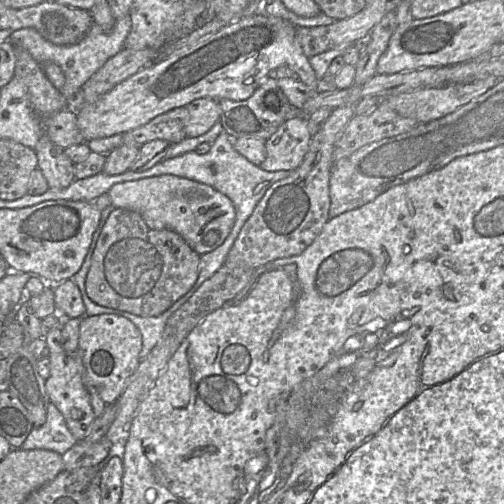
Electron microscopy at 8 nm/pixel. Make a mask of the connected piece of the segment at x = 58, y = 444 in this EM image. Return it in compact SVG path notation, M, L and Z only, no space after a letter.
M51 402L47 408L45 423L34 427L20 448L25 450L47 449L64 454L77 442L63 414Z

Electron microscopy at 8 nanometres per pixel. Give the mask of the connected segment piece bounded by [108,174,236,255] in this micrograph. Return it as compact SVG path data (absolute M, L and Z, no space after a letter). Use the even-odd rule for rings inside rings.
M165 174L114 184L108 191L114 208L138 212L155 230L177 232L199 255L219 247L229 235L236 219L232 201L209 185L176 175Z

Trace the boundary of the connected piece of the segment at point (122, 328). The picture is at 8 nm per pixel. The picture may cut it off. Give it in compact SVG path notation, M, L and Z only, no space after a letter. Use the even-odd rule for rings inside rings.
M101 313L82 318L78 350L88 377L106 404L116 403L121 396L127 384L127 379L136 371L140 363L142 344L143 339L139 328L122 315Z

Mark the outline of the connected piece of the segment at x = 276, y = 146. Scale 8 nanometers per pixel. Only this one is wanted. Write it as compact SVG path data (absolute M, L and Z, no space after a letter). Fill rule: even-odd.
M298 113L286 120L265 141L266 157L259 166L269 172L297 169L308 151L311 139L308 117Z

